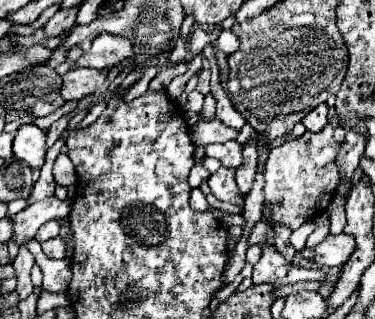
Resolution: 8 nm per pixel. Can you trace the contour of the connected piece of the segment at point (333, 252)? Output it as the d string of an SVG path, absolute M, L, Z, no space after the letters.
M340 233L334 237L326 237L316 249L304 249L302 255L322 267L332 267L332 265L342 267L352 257L354 249L356 249L354 237L348 233Z

